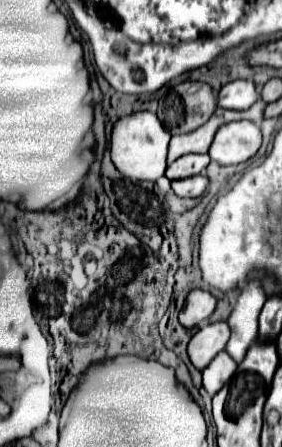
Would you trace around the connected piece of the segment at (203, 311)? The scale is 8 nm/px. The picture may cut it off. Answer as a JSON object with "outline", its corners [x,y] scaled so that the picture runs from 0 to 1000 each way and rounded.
{"outline":[[[691,644],[663,658],[656,685],[635,698],[635,720],[656,734],[684,734],[684,729],[713,725],[720,716],[734,716],[755,702],[762,685],[770,685],[770,667],[755,658],[741,658],[734,649]]]}

